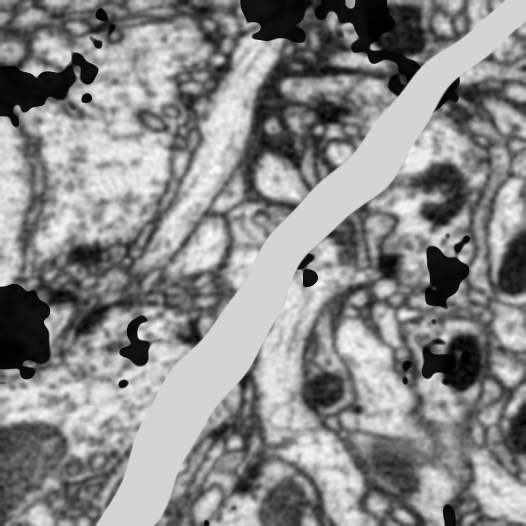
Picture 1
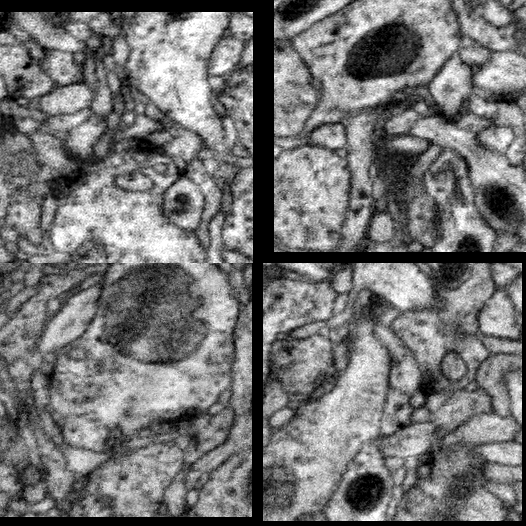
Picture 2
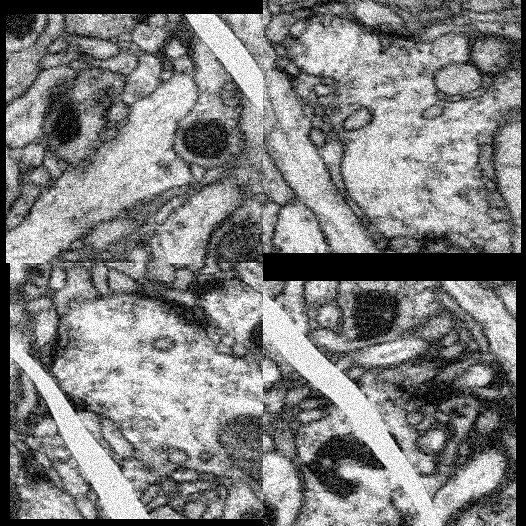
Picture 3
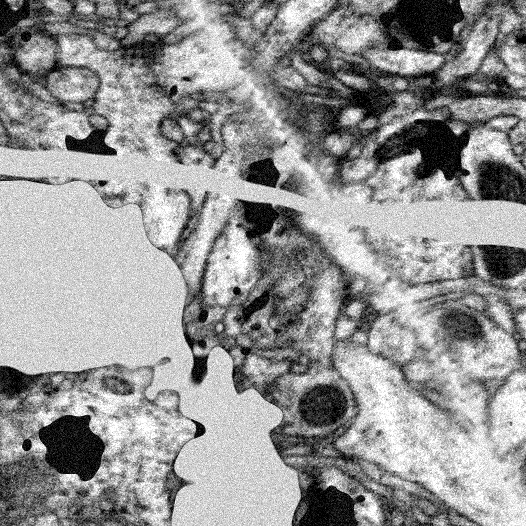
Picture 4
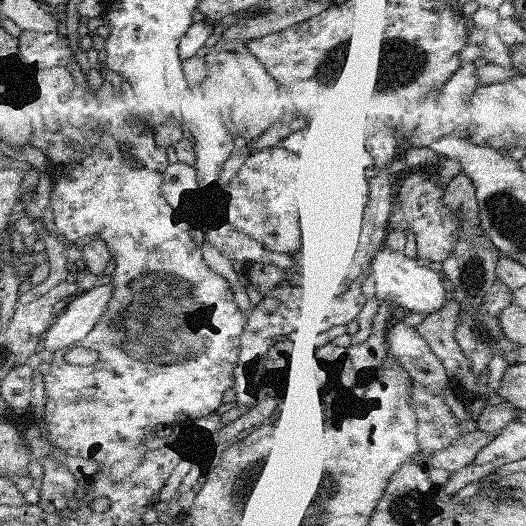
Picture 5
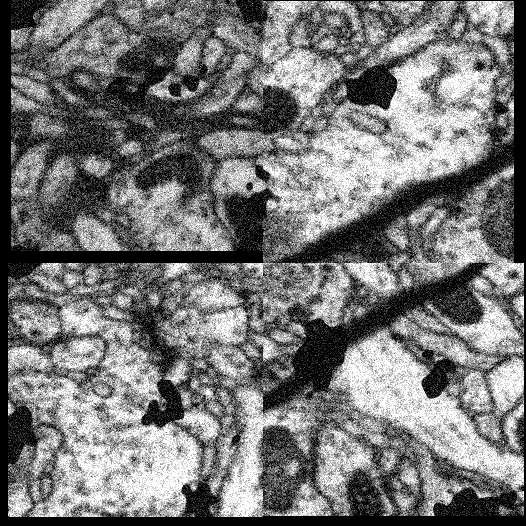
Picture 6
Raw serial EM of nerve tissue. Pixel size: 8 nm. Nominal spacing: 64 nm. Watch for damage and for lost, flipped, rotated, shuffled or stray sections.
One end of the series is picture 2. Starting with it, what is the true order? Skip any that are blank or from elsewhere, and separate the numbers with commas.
2, 5, 6, 4, 3, 1

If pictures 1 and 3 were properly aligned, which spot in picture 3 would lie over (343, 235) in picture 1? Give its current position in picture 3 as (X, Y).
(454, 500)

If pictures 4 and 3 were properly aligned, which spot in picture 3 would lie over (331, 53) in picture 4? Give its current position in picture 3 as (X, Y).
(449, 345)

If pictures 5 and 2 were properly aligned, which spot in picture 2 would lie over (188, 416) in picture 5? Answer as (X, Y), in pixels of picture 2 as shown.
(188, 412)

